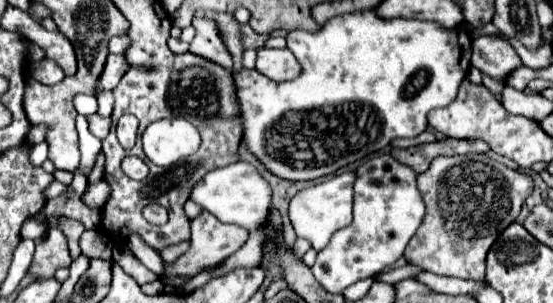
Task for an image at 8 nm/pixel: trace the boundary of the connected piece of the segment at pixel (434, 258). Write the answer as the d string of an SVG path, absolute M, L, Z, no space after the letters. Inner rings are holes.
M469 153L437 157L427 173L417 177L417 189L425 201L427 213L405 249L407 263L435 275L483 281L485 255L499 233L517 219L525 197L533 191L533 177L513 171L487 155Z

